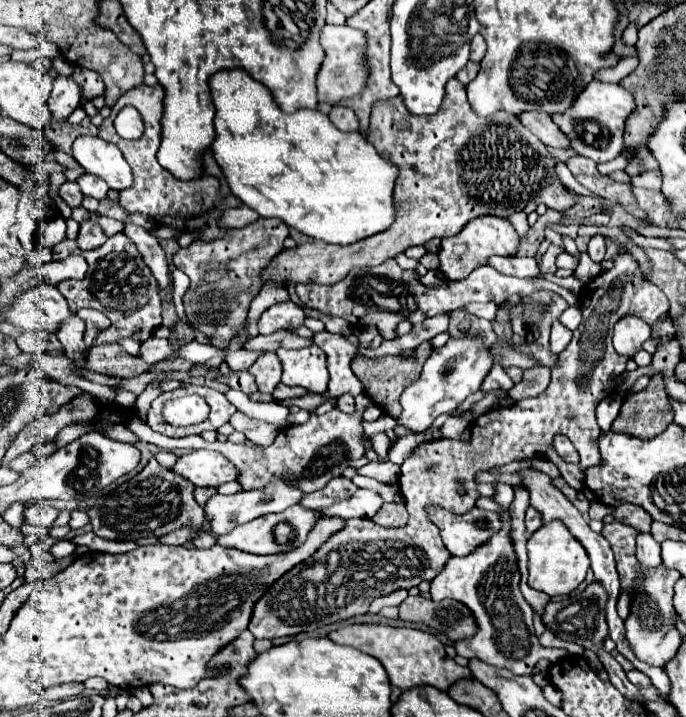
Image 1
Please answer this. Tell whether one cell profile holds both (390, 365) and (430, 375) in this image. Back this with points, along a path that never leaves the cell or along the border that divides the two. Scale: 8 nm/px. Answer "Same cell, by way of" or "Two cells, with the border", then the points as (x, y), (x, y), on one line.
Two cells, with the border (397, 419), (398, 415), (401, 415), (402, 412), (402, 406), (399, 402), (401, 394), (414, 381), (418, 380), (424, 363), (432, 354), (432, 349)

